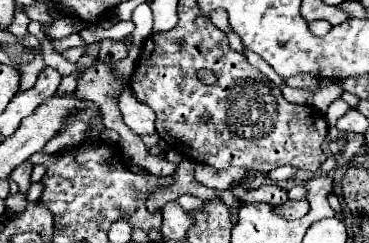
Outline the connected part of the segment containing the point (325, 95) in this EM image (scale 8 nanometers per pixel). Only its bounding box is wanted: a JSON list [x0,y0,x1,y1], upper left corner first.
[314,81,344,113]

